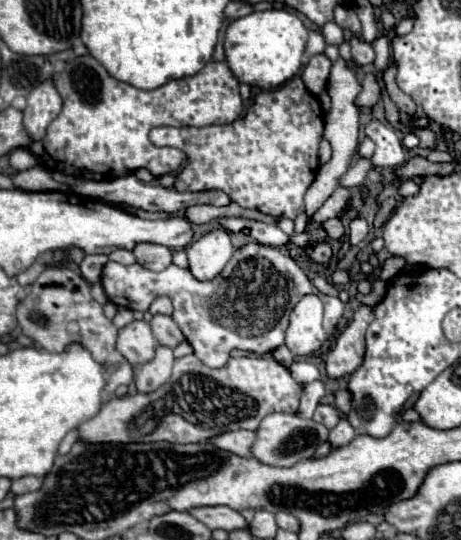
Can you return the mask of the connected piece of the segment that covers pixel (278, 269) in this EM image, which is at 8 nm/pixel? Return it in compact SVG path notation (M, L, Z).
M248 243L236 249L230 263L222 269L222 275L206 283L194 279L190 269L182 269L174 263L164 271L154 273L138 263L126 267L108 261L102 269L102 287L114 305L138 311L148 311L150 303L160 295L170 297L174 305L174 321L186 341L194 347L194 355L208 367L224 367L232 349L262 355L280 347L284 343L290 311L304 295L312 293L322 299L326 333L336 329L344 313L344 303L338 297L318 291L290 255L260 243Z

